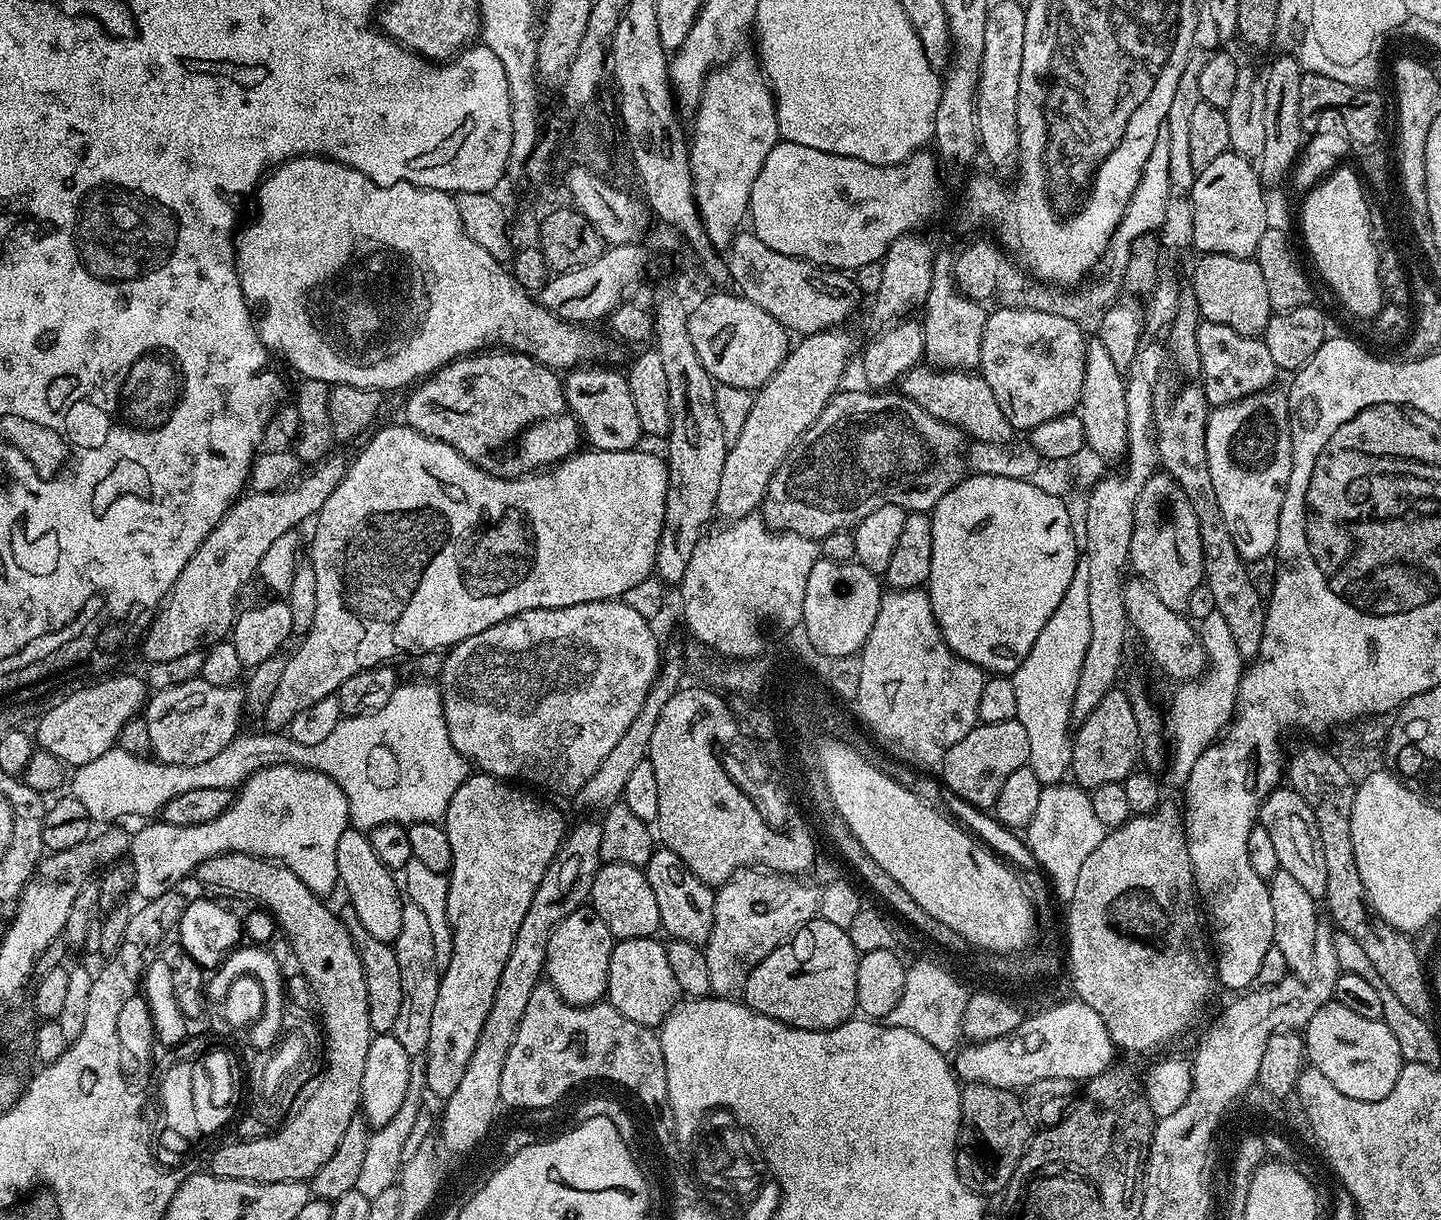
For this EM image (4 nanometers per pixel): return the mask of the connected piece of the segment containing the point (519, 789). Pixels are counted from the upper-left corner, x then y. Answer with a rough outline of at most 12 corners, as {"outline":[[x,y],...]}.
{"outline":[[476,772],[442,821],[453,934],[425,1086],[454,1094],[561,812]]}

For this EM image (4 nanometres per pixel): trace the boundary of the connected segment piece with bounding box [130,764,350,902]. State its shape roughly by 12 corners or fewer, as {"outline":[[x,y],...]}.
{"outline":[[293,764],[258,770],[198,826],[132,840],[147,902],[227,852],[337,891],[346,794]]}

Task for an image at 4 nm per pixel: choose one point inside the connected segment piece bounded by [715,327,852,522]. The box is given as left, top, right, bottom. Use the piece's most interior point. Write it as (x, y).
(792, 399)

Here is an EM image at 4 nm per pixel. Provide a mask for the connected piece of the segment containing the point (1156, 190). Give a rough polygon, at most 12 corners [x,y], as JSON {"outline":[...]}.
{"outline":[[1158,130],[1140,181],[1108,243],[1108,276],[1075,289],[1088,304],[1117,299],[1136,241],[1164,222],[1170,138]]}

